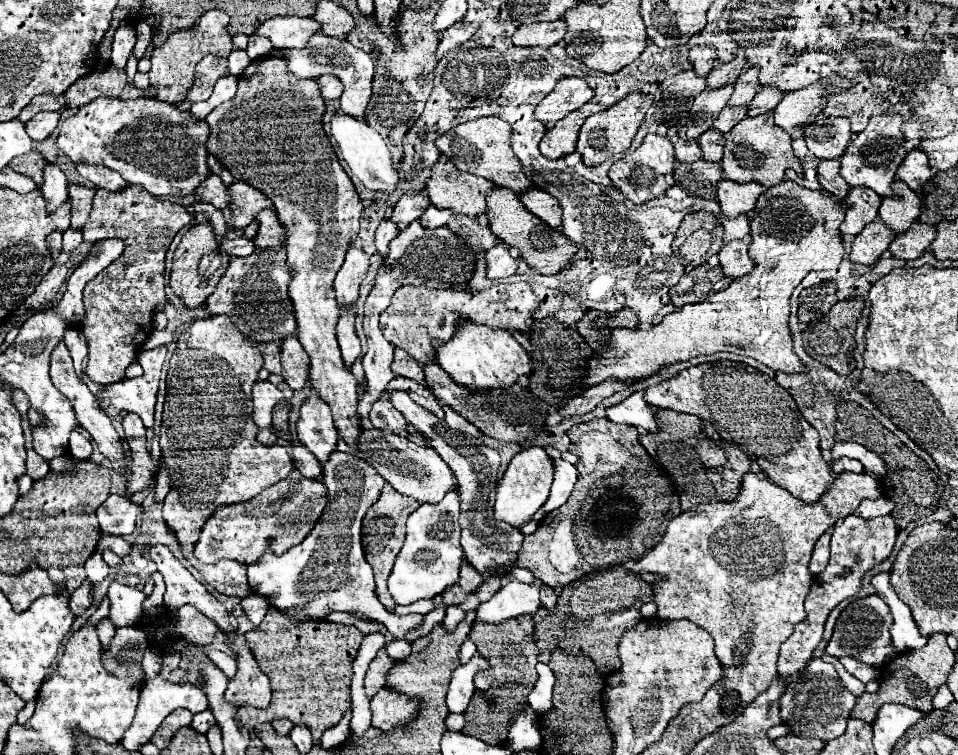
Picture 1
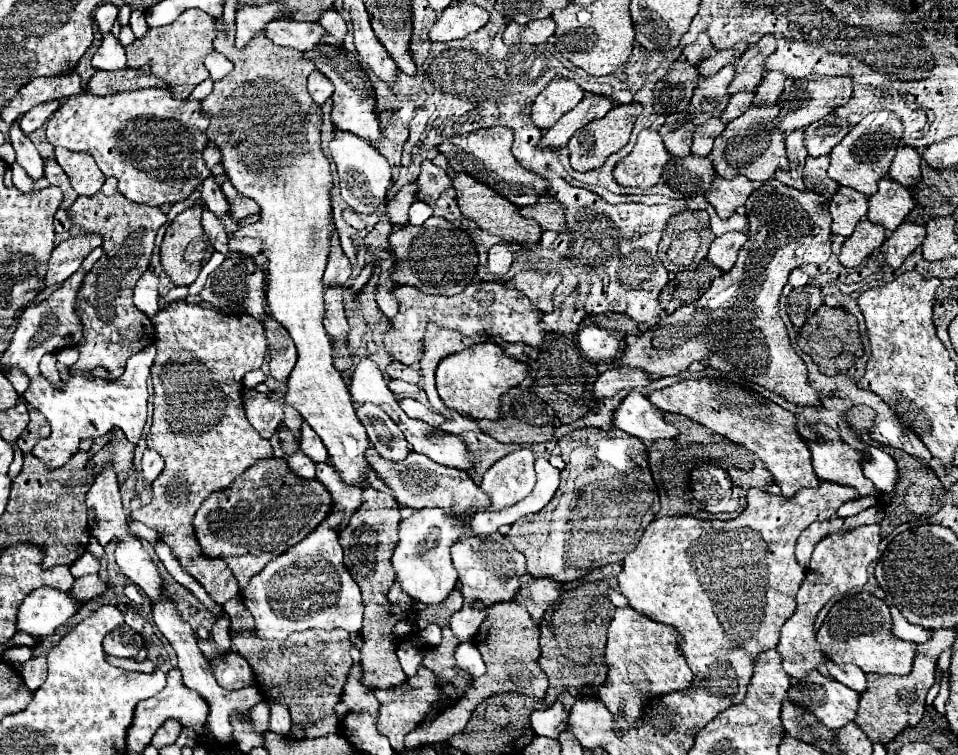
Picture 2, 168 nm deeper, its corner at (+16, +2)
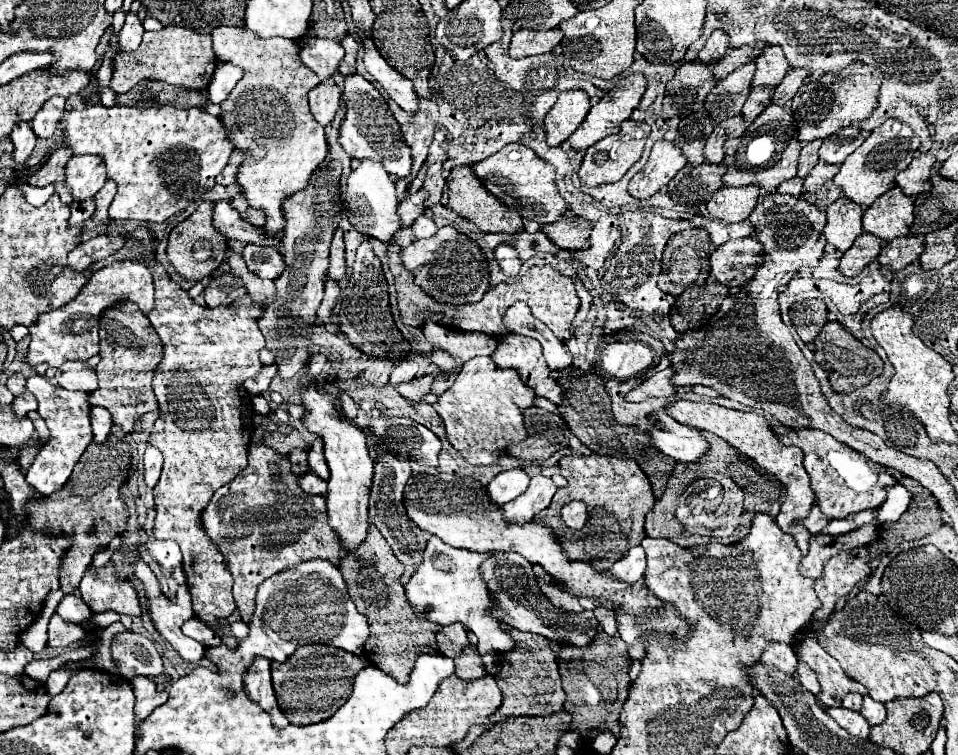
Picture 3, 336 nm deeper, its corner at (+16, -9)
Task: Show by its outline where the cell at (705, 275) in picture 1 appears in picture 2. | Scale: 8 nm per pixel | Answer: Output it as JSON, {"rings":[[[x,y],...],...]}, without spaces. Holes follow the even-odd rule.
{"rings":[[[704,259],[696,271],[670,273],[670,281],[660,293],[660,305],[666,313],[674,313],[678,307],[700,299],[710,287],[710,281],[722,275],[724,271],[708,263],[708,259]]]}

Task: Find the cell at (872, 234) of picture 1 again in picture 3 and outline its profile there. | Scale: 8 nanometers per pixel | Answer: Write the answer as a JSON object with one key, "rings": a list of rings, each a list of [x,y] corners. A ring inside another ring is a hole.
{"rings":[[[866,232],[860,234],[852,248],[846,250],[844,256],[840,258],[840,272],[848,278],[858,276],[880,254],[880,250],[882,250],[880,238]]]}

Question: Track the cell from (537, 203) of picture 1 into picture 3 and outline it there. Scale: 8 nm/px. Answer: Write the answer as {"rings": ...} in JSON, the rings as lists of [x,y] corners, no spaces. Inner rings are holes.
{"rings":[[[564,214],[552,224],[544,224],[540,230],[560,248],[566,250],[578,250],[588,248],[588,236],[590,236],[592,224],[584,218]]]}

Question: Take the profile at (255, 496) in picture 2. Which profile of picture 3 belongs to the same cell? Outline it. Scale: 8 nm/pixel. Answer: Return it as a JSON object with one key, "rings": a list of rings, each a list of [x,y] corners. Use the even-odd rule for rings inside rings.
{"rings":[[[250,444],[248,468],[212,496],[202,512],[202,526],[234,576],[234,600],[246,624],[254,612],[256,588],[266,578],[312,558],[326,558],[338,566],[344,552],[328,524],[324,496],[306,494],[288,460],[264,444]]]}

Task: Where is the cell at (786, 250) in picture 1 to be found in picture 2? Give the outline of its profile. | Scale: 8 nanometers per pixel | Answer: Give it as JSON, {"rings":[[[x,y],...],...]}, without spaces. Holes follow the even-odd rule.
{"rings":[[[770,179],[762,183],[746,201],[746,215],[748,215],[748,243],[740,249],[738,261],[732,271],[724,273],[724,277],[714,279],[710,289],[694,303],[680,307],[672,315],[660,317],[660,321],[646,333],[628,335],[626,337],[626,351],[616,361],[616,365],[638,367],[654,377],[668,377],[686,371],[690,363],[700,361],[706,367],[738,375],[746,381],[752,381],[774,395],[784,397],[786,401],[808,407],[820,405],[818,393],[808,385],[808,369],[802,357],[792,349],[788,331],[784,321],[778,313],[778,299],[782,295],[784,285],[788,283],[788,275],[804,265],[820,265],[826,263],[830,257],[830,211],[828,201],[814,193],[814,191],[798,191],[786,187],[778,179]]]}

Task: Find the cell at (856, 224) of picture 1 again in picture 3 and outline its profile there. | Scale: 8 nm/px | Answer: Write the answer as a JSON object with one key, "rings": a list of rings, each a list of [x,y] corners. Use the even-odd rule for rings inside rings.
{"rings":[[[840,196],[832,206],[826,208],[826,228],[824,236],[826,240],[840,252],[846,252],[856,236],[860,236],[862,230],[862,208],[848,200],[846,196]]]}

